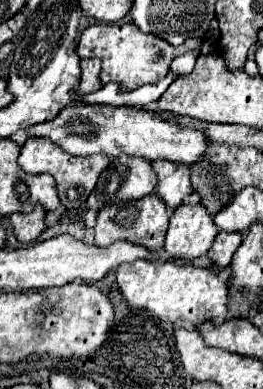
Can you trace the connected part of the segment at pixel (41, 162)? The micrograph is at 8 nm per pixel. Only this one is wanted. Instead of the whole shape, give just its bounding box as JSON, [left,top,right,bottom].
[18,138,110,210]

